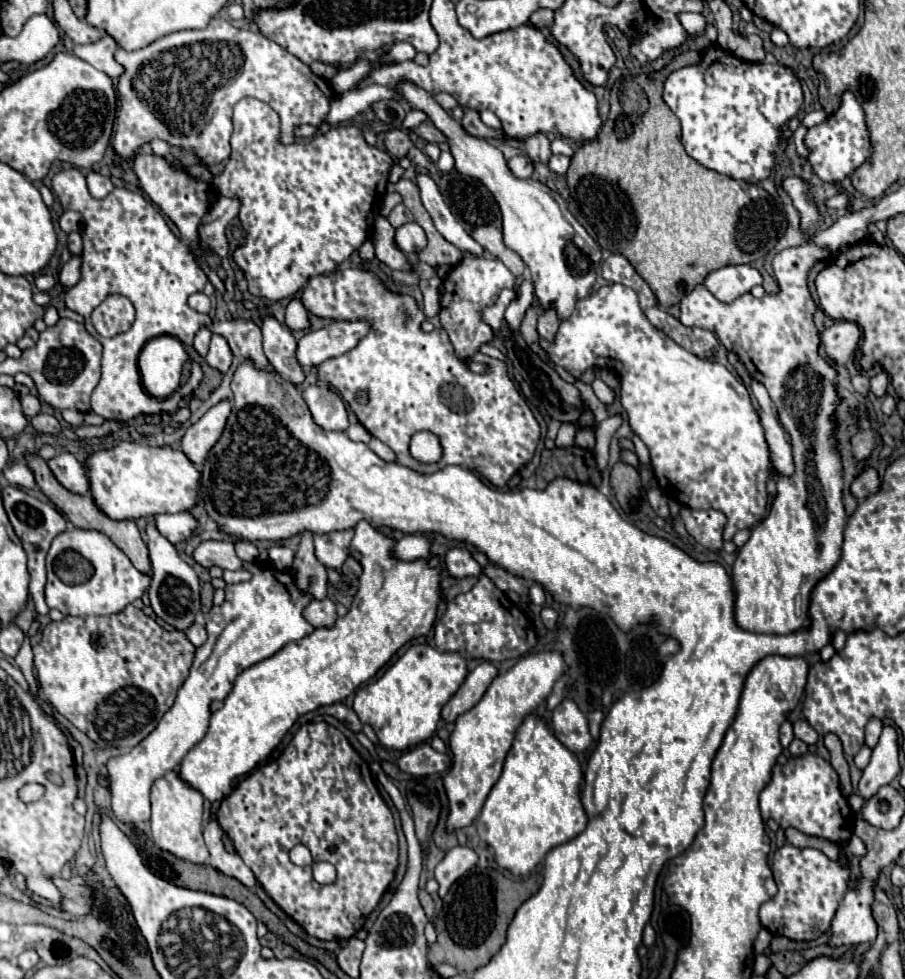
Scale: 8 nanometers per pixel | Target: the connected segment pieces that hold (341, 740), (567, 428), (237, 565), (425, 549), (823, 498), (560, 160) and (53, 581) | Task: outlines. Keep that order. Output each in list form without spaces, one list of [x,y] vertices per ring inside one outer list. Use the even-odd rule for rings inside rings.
[[[326,722],[304,724],[304,726],[294,734],[292,742],[286,746],[286,750],[280,754],[280,758],[276,758],[276,760],[272,760],[272,762],[266,762],[264,766],[260,766],[258,770],[254,770],[246,780],[242,780],[242,782],[238,784],[238,788],[236,788],[230,796],[226,796],[226,798],[222,800],[220,810],[218,810],[218,824],[220,824],[220,828],[230,836],[230,840],[232,840],[234,846],[236,846],[236,852],[240,854],[240,858],[244,860],[244,864],[250,866],[250,870],[252,870],[254,876],[260,880],[260,884],[262,884],[262,888],[266,890],[266,894],[268,894],[294,922],[298,922],[310,936],[320,938],[320,940],[346,940],[346,938],[354,936],[354,934],[364,926],[368,914],[378,906],[378,902],[380,902],[380,898],[384,896],[388,884],[392,882],[394,870],[396,870],[396,866],[398,866],[398,840],[396,840],[394,816],[392,816],[390,808],[386,806],[386,802],[382,800],[382,796],[378,794],[378,788],[376,788],[374,780],[372,780],[372,774],[370,774],[368,764],[366,764],[366,762],[360,758],[360,754],[350,746],[350,742],[346,740],[346,736],[344,736],[340,730],[336,730],[334,726],[326,724]],[[296,844],[304,844],[304,846],[312,852],[312,860],[314,860],[314,862],[326,860],[326,862],[334,864],[336,874],[338,874],[338,876],[336,876],[336,882],[330,884],[330,886],[322,886],[322,884],[318,884],[318,882],[314,880],[310,866],[296,866],[296,864],[292,864],[290,858],[288,858],[288,852],[290,852]],[[330,846],[336,846],[336,852],[330,852],[330,850],[328,850]]]
[[[562,424],[555,439],[558,448],[564,446],[572,446],[574,444],[574,436],[576,436],[576,428],[572,428],[572,424]]]
[[[230,540],[202,542],[194,550],[194,560],[204,568],[212,568],[212,566],[218,566],[222,570],[240,570],[242,568],[242,560],[236,556],[234,544]]]
[[[422,534],[402,536],[392,548],[392,556],[398,560],[404,560],[404,562],[426,558],[428,552],[430,552],[430,540]]]
[[[806,238],[800,246],[784,248],[774,256],[772,268],[778,284],[776,294],[766,294],[762,298],[744,294],[732,304],[722,304],[700,284],[680,302],[682,324],[700,326],[714,332],[722,346],[740,358],[750,376],[766,386],[792,446],[796,470],[792,476],[778,478],[776,496],[772,500],[768,516],[752,528],[748,542],[738,550],[736,562],[732,566],[732,580],[736,584],[736,622],[740,624],[740,628],[748,628],[748,632],[790,634],[808,626],[810,592],[816,582],[820,582],[828,572],[832,572],[832,568],[840,560],[846,510],[842,502],[842,460],[838,454],[838,442],[834,432],[836,424],[832,420],[836,404],[840,402],[834,384],[838,370],[830,360],[826,360],[818,352],[820,338],[814,326],[816,304],[808,290],[810,270],[816,262],[828,258],[828,254],[830,252],[824,246],[818,246],[810,238]]]
[[[552,156],[548,160],[548,168],[552,172],[556,172],[556,174],[566,174],[568,166],[570,166],[570,158],[568,156]]]
[[[74,528],[72,530],[66,530],[62,534],[58,534],[52,544],[50,544],[50,550],[48,550],[48,556],[46,556],[46,570],[48,570],[48,582],[46,582],[46,588],[44,588],[44,596],[46,596],[46,604],[50,608],[58,608],[64,616],[88,616],[88,614],[94,614],[94,616],[106,616],[106,614],[118,614],[122,612],[128,604],[132,604],[134,600],[138,600],[144,590],[148,588],[150,584],[150,576],[144,576],[142,572],[138,572],[132,564],[130,564],[130,558],[120,552],[112,540],[108,536],[104,536],[102,532],[94,532],[94,530],[80,530],[80,528]],[[78,542],[80,542],[80,550],[96,550],[96,566],[86,566],[84,572],[78,568]]]

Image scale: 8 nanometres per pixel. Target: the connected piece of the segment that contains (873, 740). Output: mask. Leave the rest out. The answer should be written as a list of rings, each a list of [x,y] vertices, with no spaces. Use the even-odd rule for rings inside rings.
[[[870,720],[868,726],[866,726],[866,746],[868,746],[870,750],[878,744],[880,732],[882,732],[882,722],[880,722],[880,720]]]

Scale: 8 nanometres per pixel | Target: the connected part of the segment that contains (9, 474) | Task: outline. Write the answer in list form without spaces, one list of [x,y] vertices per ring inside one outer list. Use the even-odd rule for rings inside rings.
[[[16,462],[12,466],[8,466],[4,470],[4,476],[10,484],[16,484],[16,486],[22,486],[22,488],[34,488],[36,486],[36,480],[32,470],[28,468],[26,462]]]

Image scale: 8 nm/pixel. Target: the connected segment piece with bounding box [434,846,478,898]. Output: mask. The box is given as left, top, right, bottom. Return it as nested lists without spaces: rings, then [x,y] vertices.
[[[456,846],[452,850],[446,852],[446,856],[442,858],[442,862],[436,866],[434,870],[434,878],[438,880],[438,896],[442,898],[448,888],[462,876],[466,874],[474,864],[478,862],[478,856],[472,848],[466,846]]]

